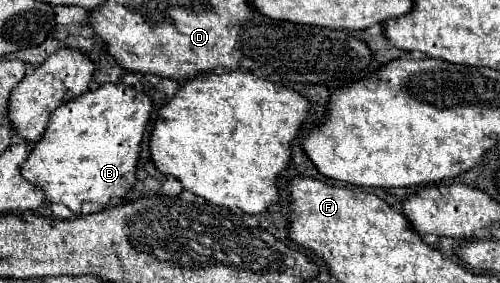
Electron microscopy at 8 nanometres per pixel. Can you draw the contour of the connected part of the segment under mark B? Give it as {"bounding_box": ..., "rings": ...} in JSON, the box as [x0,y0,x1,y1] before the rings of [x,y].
{"bounding_box":[21,84,151,212],"rings":[[[103,84],[97,90],[85,92],[59,106],[43,132],[43,138],[31,148],[27,160],[21,164],[21,174],[27,182],[45,192],[49,204],[65,204],[71,212],[79,212],[83,202],[97,202],[101,206],[109,204],[113,196],[125,196],[135,184],[135,168],[139,160],[139,144],[145,126],[151,118],[151,100],[147,94],[137,92],[125,84]]]}

